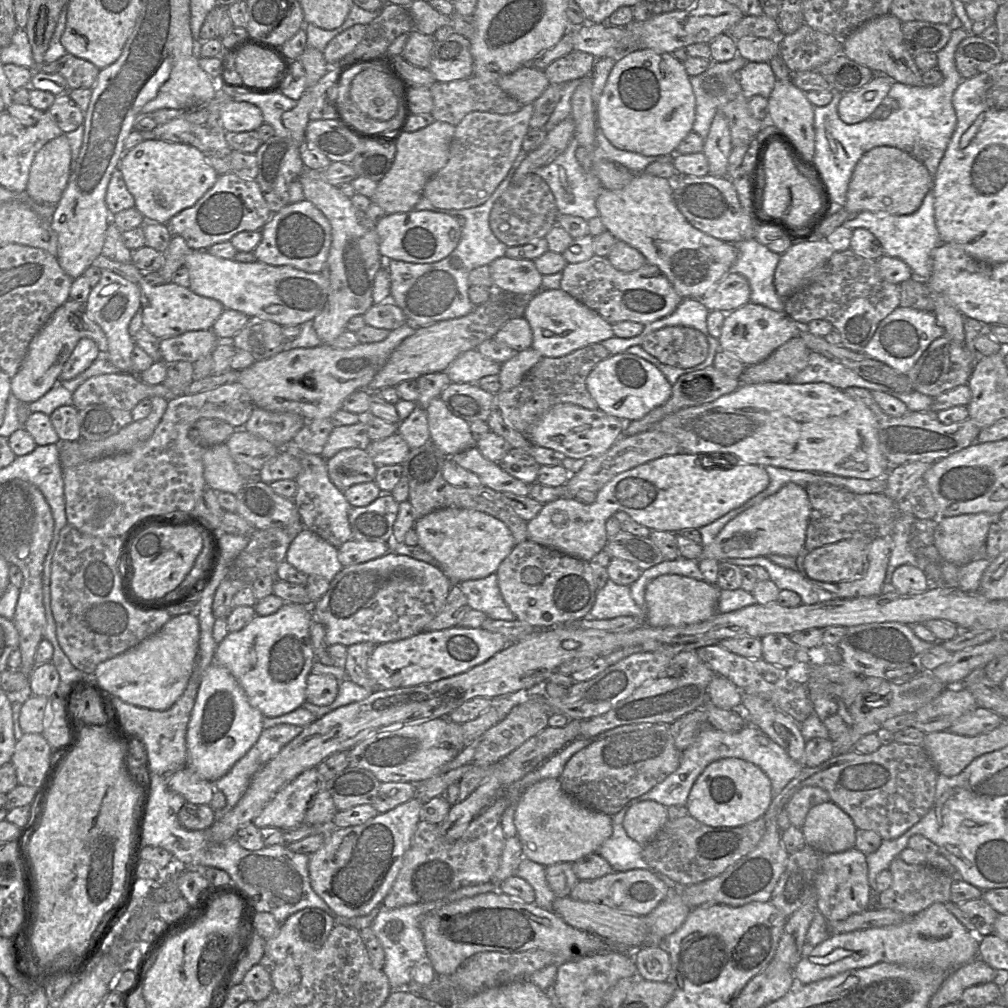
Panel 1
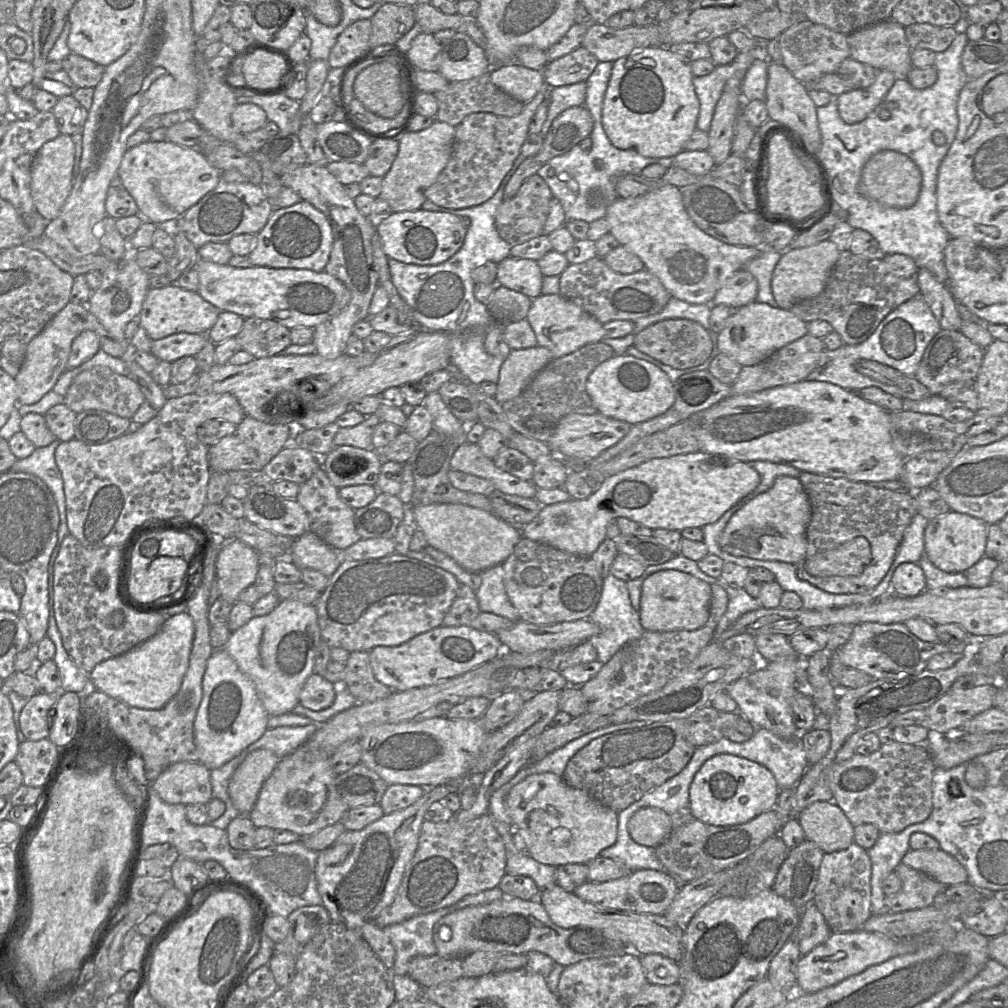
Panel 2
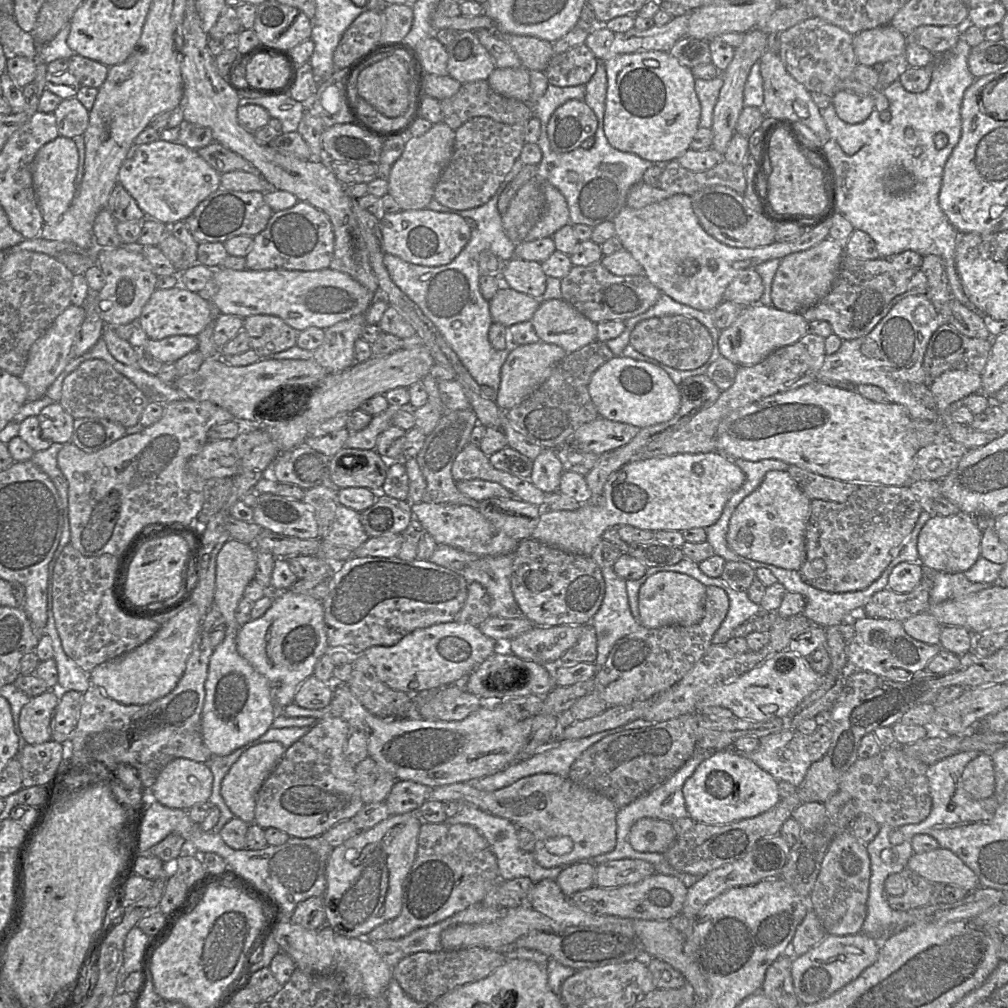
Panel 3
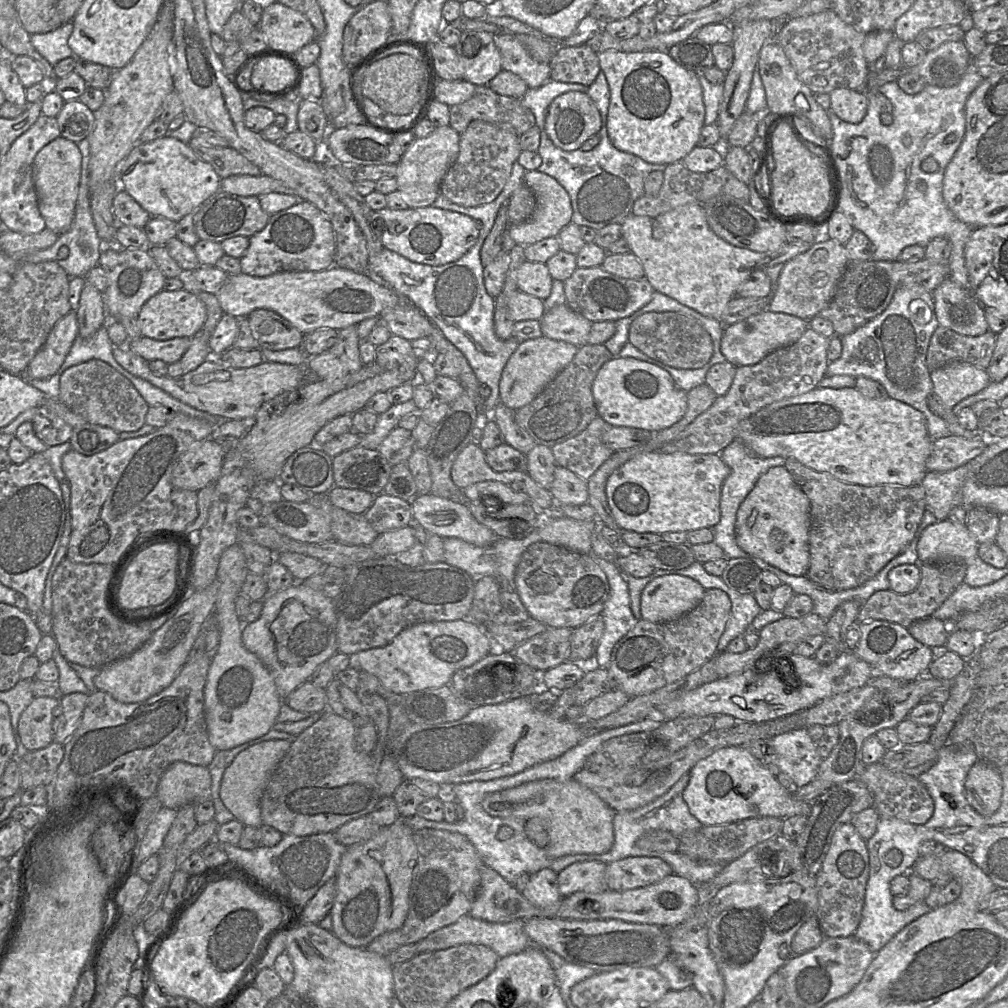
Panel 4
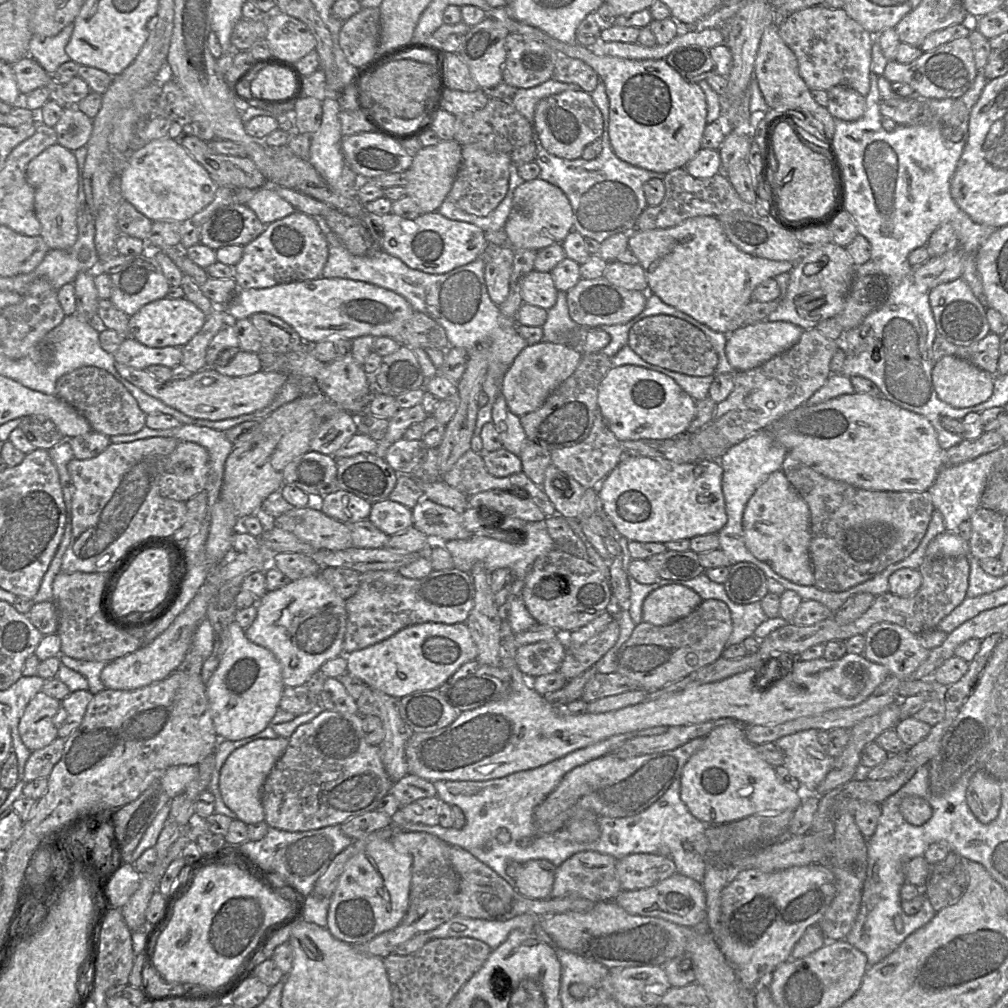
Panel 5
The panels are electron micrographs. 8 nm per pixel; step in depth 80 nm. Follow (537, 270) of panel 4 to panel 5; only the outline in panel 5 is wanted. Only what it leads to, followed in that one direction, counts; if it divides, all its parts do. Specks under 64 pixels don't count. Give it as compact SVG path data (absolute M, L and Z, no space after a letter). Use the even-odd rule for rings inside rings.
M533 269L523 278L521 286L523 303L548 310L555 305L557 293L551 272Z

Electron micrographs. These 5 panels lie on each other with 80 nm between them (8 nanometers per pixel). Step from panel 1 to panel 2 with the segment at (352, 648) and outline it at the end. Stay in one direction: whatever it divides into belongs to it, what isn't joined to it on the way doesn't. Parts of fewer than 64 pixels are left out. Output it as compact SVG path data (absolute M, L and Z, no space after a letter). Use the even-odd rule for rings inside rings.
M369 651L351 652L345 665L344 685L354 696L356 703L374 702L394 692L375 678Z

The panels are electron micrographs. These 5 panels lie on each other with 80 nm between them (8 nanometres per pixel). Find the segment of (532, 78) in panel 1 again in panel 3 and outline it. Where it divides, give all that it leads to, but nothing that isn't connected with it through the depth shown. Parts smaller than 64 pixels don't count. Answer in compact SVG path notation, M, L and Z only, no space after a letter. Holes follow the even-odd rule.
M496 68L487 80L496 93L531 105L532 87L526 68Z

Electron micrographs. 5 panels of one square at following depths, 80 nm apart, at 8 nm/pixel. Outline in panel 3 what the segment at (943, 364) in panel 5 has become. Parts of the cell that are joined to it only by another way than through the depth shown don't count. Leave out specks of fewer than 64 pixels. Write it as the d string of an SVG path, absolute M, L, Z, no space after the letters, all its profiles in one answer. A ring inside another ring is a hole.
M950 370L938 376L929 386L937 403L948 403L981 391L981 374L969 370Z

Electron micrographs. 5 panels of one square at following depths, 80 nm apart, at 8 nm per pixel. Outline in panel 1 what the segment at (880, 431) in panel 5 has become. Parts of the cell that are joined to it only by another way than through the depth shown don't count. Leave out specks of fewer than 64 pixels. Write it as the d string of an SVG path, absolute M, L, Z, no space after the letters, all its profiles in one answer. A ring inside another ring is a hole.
M824 382L741 384L734 392L713 402L670 414L651 429L677 438L683 453L721 456L709 457L721 461L717 464L728 468L741 462L858 479L878 479L890 471L890 464L880 449L877 421L872 411L862 402Z

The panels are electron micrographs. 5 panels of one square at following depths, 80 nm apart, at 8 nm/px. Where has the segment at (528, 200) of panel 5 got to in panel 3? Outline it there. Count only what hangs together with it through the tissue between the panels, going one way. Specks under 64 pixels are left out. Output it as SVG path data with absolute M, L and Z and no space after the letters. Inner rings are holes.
M539 178L539 183L545 196L545 211L524 241L552 237L560 228L570 224L567 201L562 193L547 180Z

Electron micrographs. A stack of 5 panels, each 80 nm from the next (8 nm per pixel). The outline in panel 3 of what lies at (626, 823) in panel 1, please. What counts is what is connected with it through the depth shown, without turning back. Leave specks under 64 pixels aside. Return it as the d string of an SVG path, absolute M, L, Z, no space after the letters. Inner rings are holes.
M654 818L639 819L629 833L631 846L639 852L664 853L675 839L672 824Z

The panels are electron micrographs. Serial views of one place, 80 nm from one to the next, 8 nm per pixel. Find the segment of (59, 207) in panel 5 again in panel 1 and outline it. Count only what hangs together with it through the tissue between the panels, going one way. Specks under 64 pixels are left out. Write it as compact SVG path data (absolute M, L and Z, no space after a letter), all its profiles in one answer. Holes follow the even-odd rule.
M65 134L47 142L36 153L26 191L36 203L58 204L71 174L71 148Z

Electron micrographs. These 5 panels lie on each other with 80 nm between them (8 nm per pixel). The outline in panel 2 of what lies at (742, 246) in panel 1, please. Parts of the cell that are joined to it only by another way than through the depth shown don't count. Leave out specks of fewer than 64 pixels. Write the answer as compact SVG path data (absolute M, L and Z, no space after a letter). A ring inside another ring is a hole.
M765 248L756 258L750 260L743 269L749 271L758 282L758 293L755 301L778 307L771 288L773 271L781 258L781 252Z

